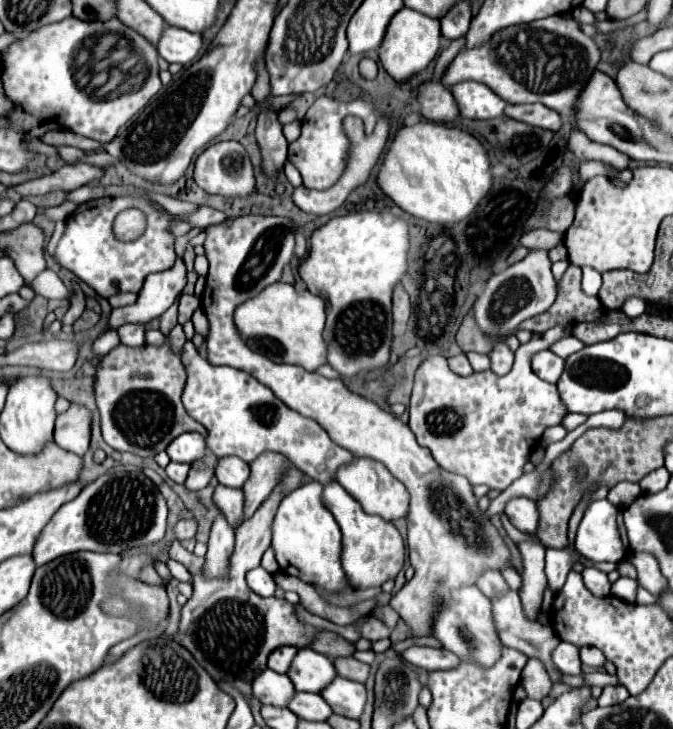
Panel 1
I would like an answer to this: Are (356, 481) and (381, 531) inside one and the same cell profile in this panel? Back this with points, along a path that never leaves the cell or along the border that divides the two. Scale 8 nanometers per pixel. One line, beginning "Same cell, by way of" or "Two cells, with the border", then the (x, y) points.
Two cells, with the border (335, 479), (352, 498), (360, 501), (362, 508), (368, 514), (377, 514), (384, 518), (384, 520), (393, 522)

